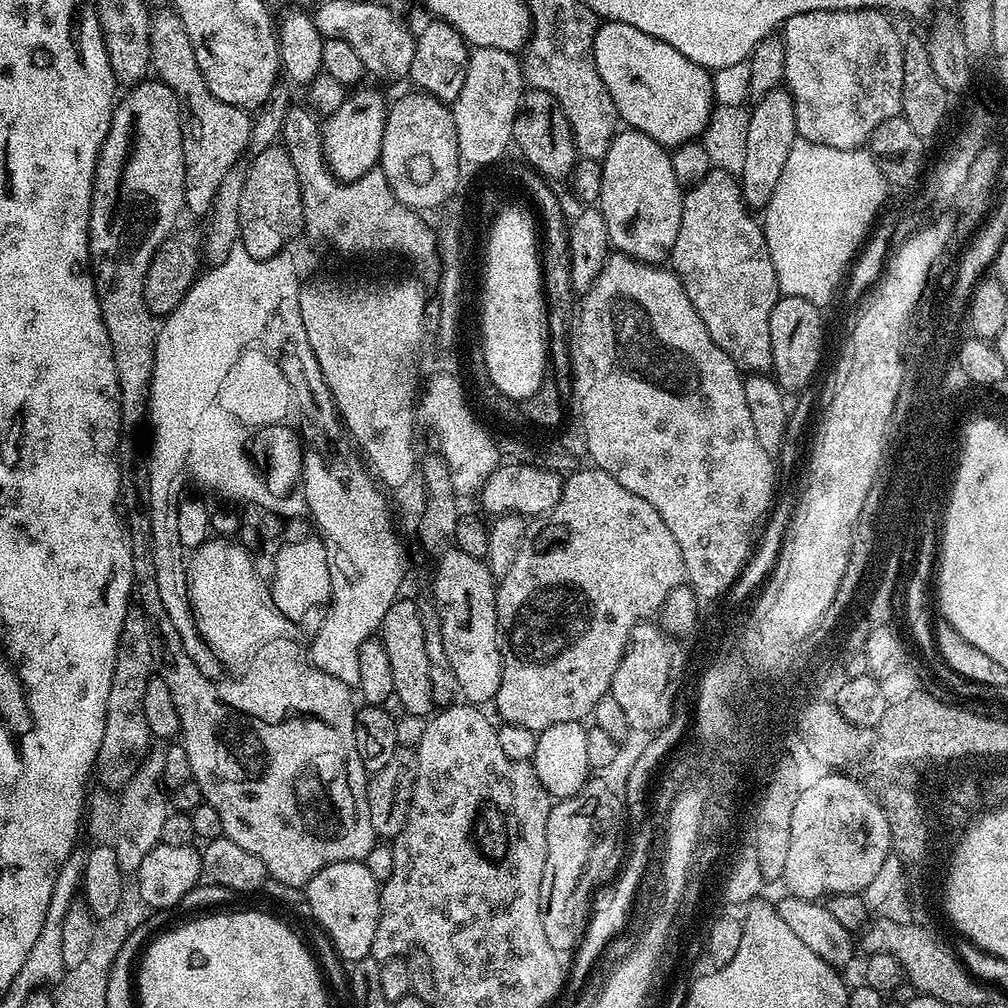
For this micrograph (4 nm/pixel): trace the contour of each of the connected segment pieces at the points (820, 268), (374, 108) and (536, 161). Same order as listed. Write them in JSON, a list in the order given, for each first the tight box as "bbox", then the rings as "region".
[{"bbox":[762,139,890,306],"region":[[[797,139],[790,150],[790,158],[786,158],[786,170],[782,170],[782,178],[778,178],[776,193],[762,212],[764,237],[781,293],[806,298],[806,302],[821,306],[827,306],[835,296],[837,298],[838,289],[889,195],[888,191],[890,188],[880,165],[876,163],[875,156],[867,151],[836,150],[834,146]]]},{"bbox":[322,87,389,182],"region":[[[357,87],[346,98],[346,102],[342,102],[342,106],[338,106],[338,110],[327,116],[322,124],[324,161],[327,162],[329,170],[345,182],[362,178],[380,163],[382,134],[389,105],[386,100],[384,104],[384,96],[378,89],[364,87]]]},{"bbox":[512,87,578,177],"region":[[[529,87],[523,95],[520,113],[514,122],[512,144],[520,147],[522,155],[528,159],[527,163],[545,177],[573,175],[578,164],[578,153],[574,134],[566,114],[558,105],[556,99],[546,90]]]}]

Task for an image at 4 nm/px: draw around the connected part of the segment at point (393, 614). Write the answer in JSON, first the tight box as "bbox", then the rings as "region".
{"bbox":[378,598,434,717],"region":[[[397,598],[390,610],[386,610],[386,618],[382,618],[378,638],[386,650],[386,658],[390,658],[394,692],[398,694],[402,706],[406,706],[410,715],[427,717],[434,705],[430,690],[430,662],[426,658],[426,638],[422,638],[422,618],[418,618],[416,600],[404,599]]]}

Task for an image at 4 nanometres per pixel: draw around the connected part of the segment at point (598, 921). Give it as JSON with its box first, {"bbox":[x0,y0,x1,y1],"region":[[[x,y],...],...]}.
{"bbox":[568,824,654,986],"region":[[[646,824],[646,826],[639,828],[632,840],[626,864],[618,878],[614,882],[611,883],[611,881],[609,881],[606,885],[598,888],[593,895],[588,925],[585,928],[580,943],[573,953],[572,958],[574,958],[574,962],[572,968],[570,964],[568,972],[568,979],[572,985],[579,986],[587,983],[589,979],[588,974],[598,956],[603,952],[610,940],[625,926],[636,898],[636,892],[648,866],[652,834],[654,834],[654,830],[651,825]]]}

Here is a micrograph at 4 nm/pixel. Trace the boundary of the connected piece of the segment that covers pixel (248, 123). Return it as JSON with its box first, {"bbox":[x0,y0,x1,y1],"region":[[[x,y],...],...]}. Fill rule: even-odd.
{"bbox":[151,10,253,216],"region":[[[175,10],[156,12],[151,17],[151,50],[151,67],[155,75],[176,92],[186,113],[184,165],[188,178],[184,203],[187,211],[196,216],[211,213],[223,178],[240,164],[240,155],[249,151],[253,117],[245,109],[222,102],[222,98],[215,96],[206,86],[198,58],[194,58],[190,34],[186,34],[186,26]]]}

